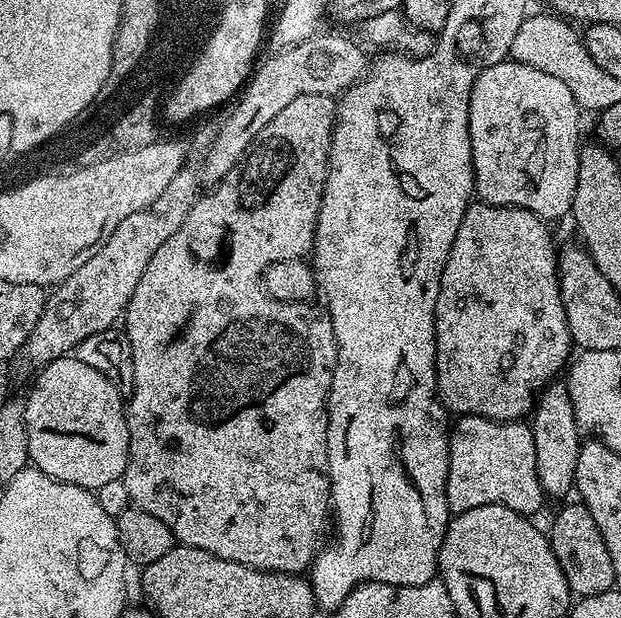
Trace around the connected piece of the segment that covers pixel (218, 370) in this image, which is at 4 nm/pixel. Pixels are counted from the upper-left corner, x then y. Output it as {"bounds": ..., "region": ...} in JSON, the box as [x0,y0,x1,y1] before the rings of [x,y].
{"bounds":[120,93,338,574],"region":[[[322,93],[300,95],[292,99],[292,103],[288,103],[288,107],[280,111],[280,115],[276,115],[276,119],[272,119],[268,126],[257,133],[236,167],[214,188],[199,196],[194,202],[192,211],[188,211],[180,231],[176,231],[176,235],[160,243],[160,248],[156,250],[156,255],[152,255],[148,267],[144,267],[144,275],[140,275],[140,283],[136,283],[136,291],[132,291],[124,314],[124,322],[126,321],[124,332],[132,347],[134,386],[124,405],[130,436],[130,458],[120,479],[128,491],[131,502],[148,515],[156,515],[157,519],[166,523],[177,544],[203,549],[220,559],[228,559],[232,563],[244,563],[253,569],[262,569],[265,573],[305,574],[319,548],[318,536],[322,533],[322,524],[328,521],[328,514],[332,509],[326,440],[328,439],[330,388],[338,361],[332,361],[332,349],[322,347],[322,351],[316,349],[318,353],[314,357],[318,361],[312,363],[314,365],[310,371],[312,375],[308,375],[308,371],[306,375],[294,375],[294,361],[290,361],[290,365],[288,361],[284,361],[286,359],[284,347],[290,343],[290,337],[278,333],[280,331],[278,321],[294,321],[294,329],[334,328],[329,316],[322,311],[317,313],[312,307],[313,304],[300,301],[275,302],[262,289],[261,275],[272,263],[299,260],[313,248],[315,223],[319,204],[322,202],[323,187],[326,185],[335,112],[335,98],[325,97]]]}

